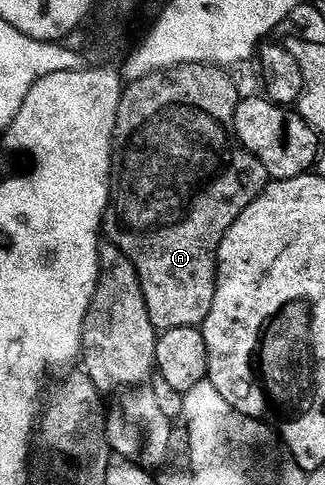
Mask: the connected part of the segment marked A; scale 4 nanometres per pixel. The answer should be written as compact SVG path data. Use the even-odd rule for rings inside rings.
M178 63L175 68L163 67L161 72L149 72L138 80L130 80L118 95L116 106L116 122L114 123L114 146L112 149L112 175L110 177L110 198L108 214L103 215L101 231L110 232L109 243L122 251L138 276L138 286L142 291L144 310L155 330L172 326L198 326L208 314L212 306L214 293L214 266L218 263L217 250L228 226L236 222L236 218L244 210L244 206L258 197L268 183L264 166L247 152L234 136L234 111L240 99L240 91L230 81L229 71L209 64Z

